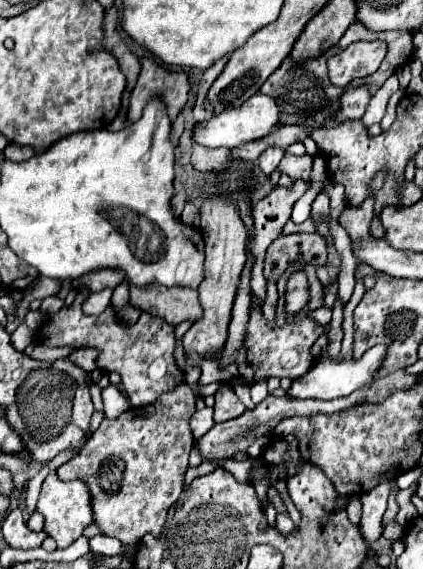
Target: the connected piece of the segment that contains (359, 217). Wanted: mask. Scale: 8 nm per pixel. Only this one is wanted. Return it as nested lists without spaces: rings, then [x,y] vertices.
[[[368,197],[360,207],[346,207],[338,217],[340,225],[348,231],[352,241],[372,239],[370,225],[374,213],[374,197]]]

